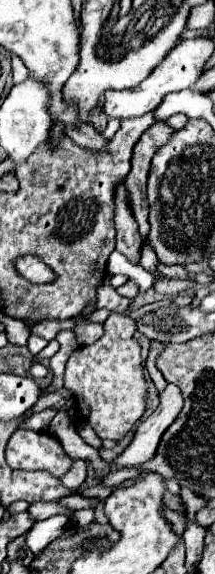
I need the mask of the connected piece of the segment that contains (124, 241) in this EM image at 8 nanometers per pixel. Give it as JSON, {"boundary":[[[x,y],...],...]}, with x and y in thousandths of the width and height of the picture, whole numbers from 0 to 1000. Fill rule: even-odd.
{"boundary":[[[544,326],[535,336],[535,399],[544,399],[544,437],[563,437],[609,458],[647,462],[656,451],[656,434],[674,416],[647,409],[637,402],[637,389],[609,375],[609,364],[591,357],[591,340],[581,340],[581,326]]]}

